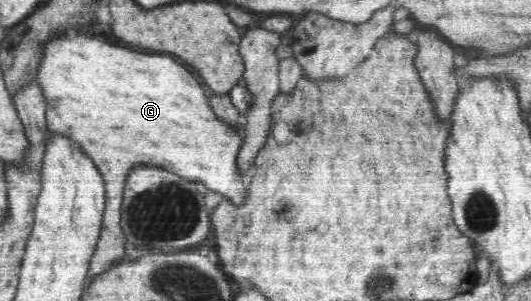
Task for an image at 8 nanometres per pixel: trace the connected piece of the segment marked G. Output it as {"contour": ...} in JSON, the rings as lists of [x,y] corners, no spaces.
{"contour":[[[63,34],[45,43],[38,69],[33,81],[38,81],[45,87],[43,96],[47,105],[47,133],[62,133],[73,139],[73,144],[79,146],[81,152],[85,152],[84,154],[94,161],[104,178],[104,216],[101,233],[90,260],[88,285],[91,285],[97,276],[105,275],[109,269],[113,269],[125,257],[126,237],[120,224],[120,209],[124,197],[124,181],[135,167],[163,167],[178,176],[187,177],[187,180],[201,181],[207,189],[225,193],[233,201],[234,207],[243,205],[247,183],[243,183],[239,175],[241,169],[237,159],[245,139],[241,139],[231,129],[233,124],[217,116],[203,91],[203,85],[193,77],[193,71],[187,71],[187,67],[183,67],[181,61],[175,61],[169,55],[147,55],[125,47],[109,45],[99,37],[67,37]]]}

